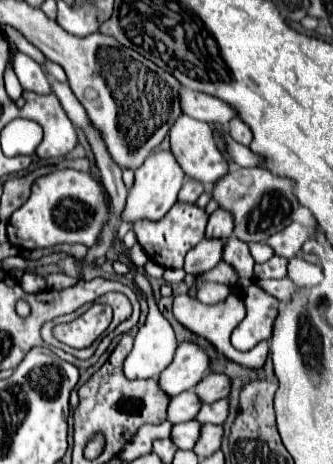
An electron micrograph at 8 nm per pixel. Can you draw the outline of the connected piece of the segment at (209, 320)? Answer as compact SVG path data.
M182 294L182 296L174 296L174 304L172 304L172 312L174 312L174 318L186 328L190 330L192 334L208 340L226 360L230 362L236 362L244 368L262 368L266 358L268 358L268 344L262 342L258 346L254 346L254 350L248 350L248 352L240 352L236 350L232 344L230 344L230 334L232 330L242 322L242 318L246 316L246 308L242 304L242 298L238 294L230 294L228 300L224 300L222 304L212 304L212 306L206 306L206 304L200 304L200 300L196 300L194 296L190 294Z

